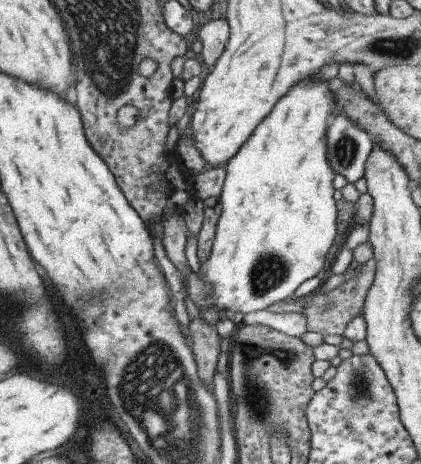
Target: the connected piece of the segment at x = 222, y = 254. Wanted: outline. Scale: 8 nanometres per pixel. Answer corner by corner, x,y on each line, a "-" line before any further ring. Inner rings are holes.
305,79
305,81
299,81
295,83
283,97
279,97
279,101
271,107
271,113
267,113
265,119
262,119
251,132
251,135
242,143
242,146
237,150
237,153
223,165
225,170
225,177
220,193
219,201
222,205
212,239
212,246
210,247
210,254
208,258
205,258
203,262
199,262
197,276
205,283
211,285
211,296
200,302
200,305
207,305
213,303
218,310
224,310
228,316
234,312
241,312
244,315
247,312
254,312
257,310
265,310
265,307
273,305
273,303
283,303
289,300
293,291
303,281
315,277
321,267
325,265
325,257
327,257
327,251
331,249
333,241
335,241
335,235
337,235
337,223
335,217
337,217
337,209
335,208
335,202
333,201
333,178
336,176
333,169
329,165
326,156
326,129
328,128
327,119
331,121
333,117
333,107
335,107
335,101
333,101
333,87
335,87
335,81
319,81
319,79

